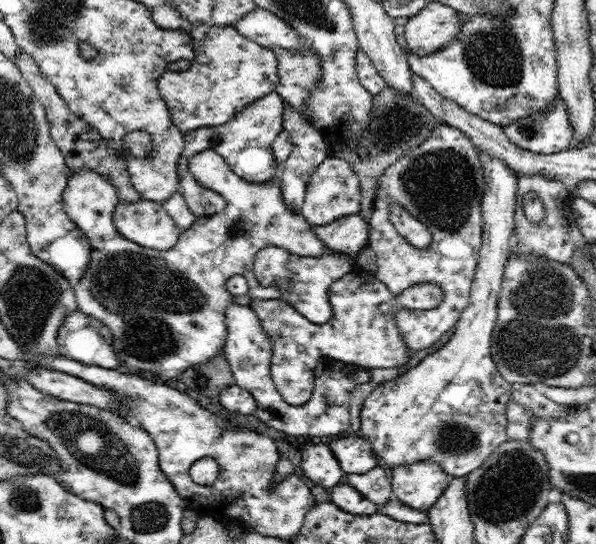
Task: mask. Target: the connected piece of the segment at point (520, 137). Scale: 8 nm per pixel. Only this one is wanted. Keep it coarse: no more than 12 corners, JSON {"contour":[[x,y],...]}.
{"contour":[[560,96],[535,112],[504,128],[513,144],[551,155],[574,136]]}

